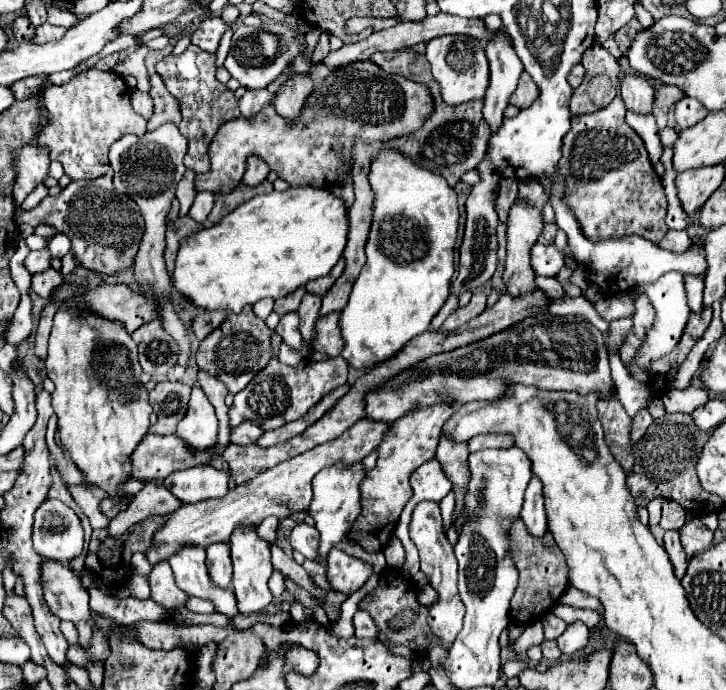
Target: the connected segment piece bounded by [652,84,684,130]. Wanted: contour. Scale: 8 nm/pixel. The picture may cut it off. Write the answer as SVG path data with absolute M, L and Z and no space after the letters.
M658 84L654 90L654 106L652 114L656 119L659 130L667 126L666 114L670 106L674 106L678 100L682 100L684 94L680 94L680 88L670 86L670 84Z

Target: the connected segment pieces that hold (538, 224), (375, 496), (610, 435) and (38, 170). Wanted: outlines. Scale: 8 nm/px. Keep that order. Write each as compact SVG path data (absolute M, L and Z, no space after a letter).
M518 198L508 216L508 256L504 264L506 290L516 296L520 292L530 292L536 286L536 274L532 272L528 252L532 244L536 244L542 226L540 210L528 200Z
M434 404L432 408L410 412L408 416L390 424L392 428L388 428L378 448L378 464L362 480L362 512L346 534L350 542L358 544L366 552L382 552L386 548L400 518L400 512L412 496L408 478L418 466L434 458L442 426L452 416L452 412L454 408L450 408L448 404Z
M612 398L608 402L598 400L596 408L598 408L598 418L602 422L602 428L606 434L606 444L610 448L610 452L622 464L622 468L626 472L630 472L632 464L634 464L632 442L628 440L628 432L630 432L630 424L632 424L630 416L626 414L626 410L618 398Z
M48 148L46 150L16 150L16 182L13 186L13 198L15 205L25 199L25 195L34 190L36 184L44 182L48 176Z

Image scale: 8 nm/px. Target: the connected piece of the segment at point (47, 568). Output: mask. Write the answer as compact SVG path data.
M42 560L40 576L58 576L46 584L42 592L44 602L54 616L72 620L74 624L80 620L92 620L92 612L88 608L88 590L82 586L78 574L56 560Z

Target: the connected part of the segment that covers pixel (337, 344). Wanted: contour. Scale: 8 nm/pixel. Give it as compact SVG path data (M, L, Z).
M332 312L328 316L322 316L314 324L314 340L310 346L316 352L324 352L328 358L334 358L342 352L344 342L340 340L340 330L338 330L338 318L340 312Z

